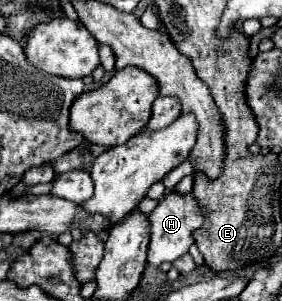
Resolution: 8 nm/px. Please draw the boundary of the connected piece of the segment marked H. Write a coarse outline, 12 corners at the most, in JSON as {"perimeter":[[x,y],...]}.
{"perimeter":[[165,194],[149,214],[147,262],[193,246],[203,214],[193,194]]}

